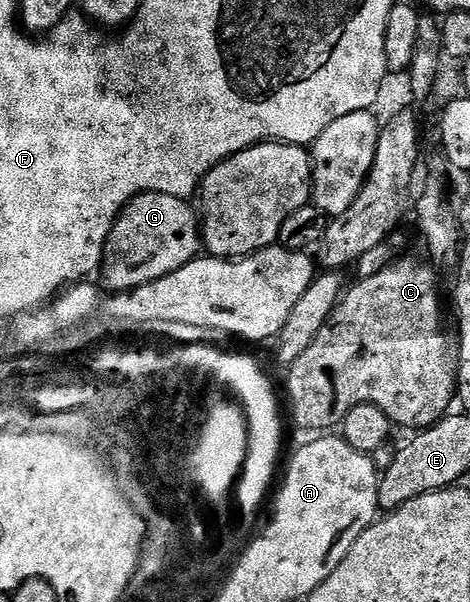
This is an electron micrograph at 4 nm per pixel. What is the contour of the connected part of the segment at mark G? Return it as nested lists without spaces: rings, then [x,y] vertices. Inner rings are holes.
[[[140,193],[125,204],[124,209],[117,216],[117,221],[111,227],[111,235],[101,256],[99,278],[101,277],[102,282],[100,281],[100,284],[102,286],[105,284],[110,294],[125,293],[129,289],[138,289],[155,279],[163,279],[163,275],[171,275],[171,271],[183,267],[202,252],[199,215],[194,206],[192,209],[189,204],[186,198],[162,193]]]

